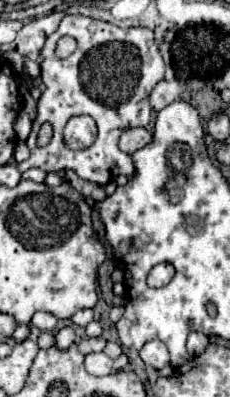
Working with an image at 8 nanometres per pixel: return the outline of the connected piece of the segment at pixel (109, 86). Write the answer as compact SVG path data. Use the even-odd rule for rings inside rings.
M64 16L60 28L46 38L42 48L42 82L46 90L38 102L38 116L32 124L32 132L26 140L30 158L18 164L20 172L30 168L42 168L46 172L74 170L80 178L108 184L116 176L132 176L132 156L118 148L118 138L128 128L148 126L152 108L148 96L152 88L164 78L164 60L150 28L120 28L108 22L100 22L88 16ZM62 36L76 40L76 50L68 58L56 58L56 42ZM74 116L90 116L96 120L98 134L92 146L72 150L64 144L64 126ZM48 122L54 128L54 136L48 146L38 146L36 136L40 126Z

